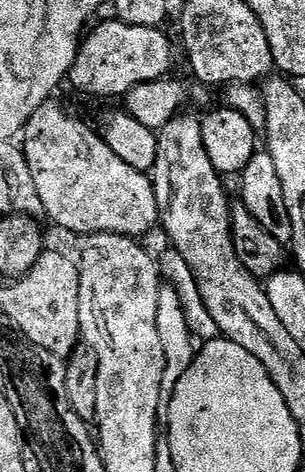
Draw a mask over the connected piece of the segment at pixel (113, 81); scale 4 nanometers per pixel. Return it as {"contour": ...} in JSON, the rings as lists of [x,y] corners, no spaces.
{"contour":[[[121,21],[113,22],[97,22],[91,28],[92,36],[90,31],[81,42],[80,54],[76,57],[70,76],[70,83],[78,90],[85,91],[88,95],[101,95],[104,99],[111,95],[127,96],[128,92],[143,83],[165,78],[172,67],[172,43],[163,35],[163,30]]]}

